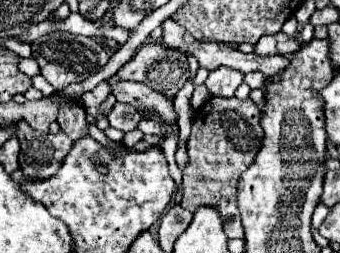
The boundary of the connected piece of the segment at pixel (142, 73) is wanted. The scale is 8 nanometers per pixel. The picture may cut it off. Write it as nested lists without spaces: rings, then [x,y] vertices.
[[[149,42],[143,44],[131,62],[109,78],[109,84],[115,80],[143,82],[159,94],[173,98],[189,80],[189,62],[185,54],[165,48],[159,42]]]

